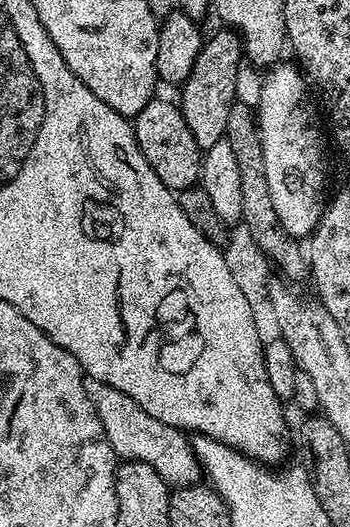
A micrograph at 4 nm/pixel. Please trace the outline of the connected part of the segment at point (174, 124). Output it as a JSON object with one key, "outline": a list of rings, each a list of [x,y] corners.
{"outline":[[[155,99],[132,119],[136,143],[140,151],[144,151],[144,159],[148,159],[148,167],[156,171],[160,183],[164,187],[181,191],[191,189],[199,184],[202,175],[202,154],[204,150],[192,139],[192,133],[188,131],[188,123],[184,123],[184,115],[177,104],[170,101]]]}

